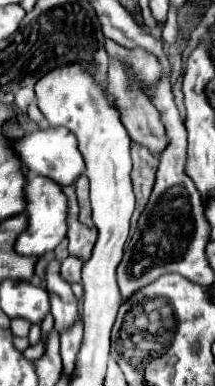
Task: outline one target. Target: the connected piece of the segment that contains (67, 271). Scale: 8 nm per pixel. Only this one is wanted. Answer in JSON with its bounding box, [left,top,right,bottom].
[60,256,82,284]

